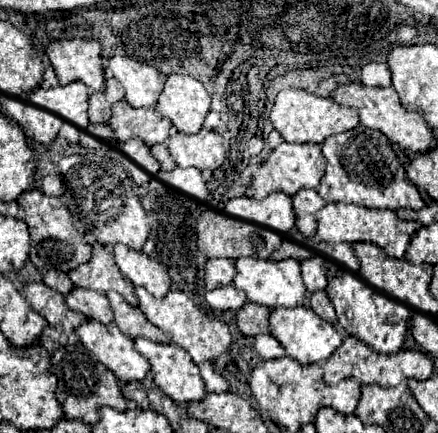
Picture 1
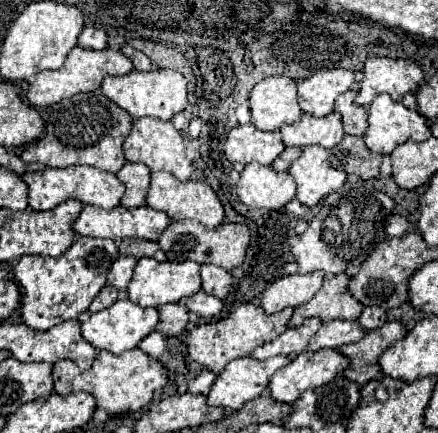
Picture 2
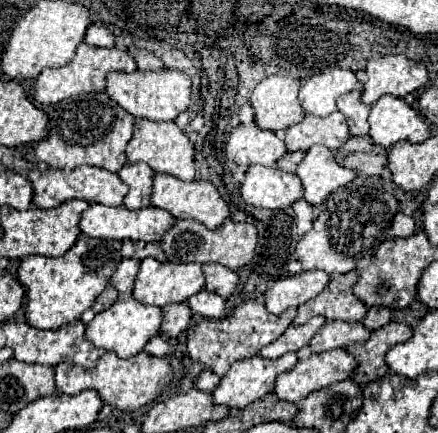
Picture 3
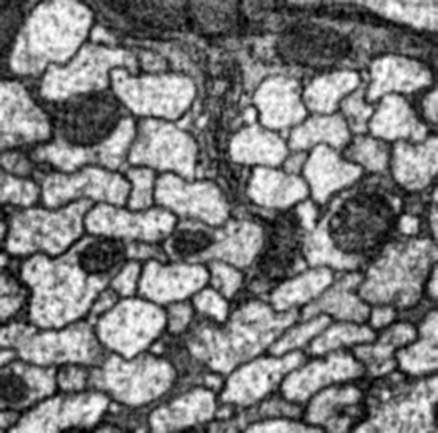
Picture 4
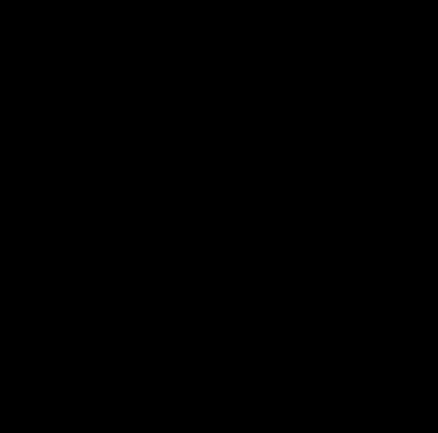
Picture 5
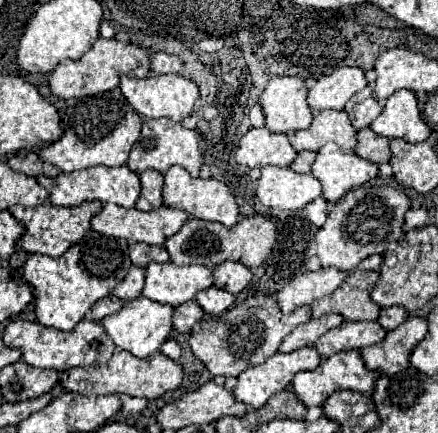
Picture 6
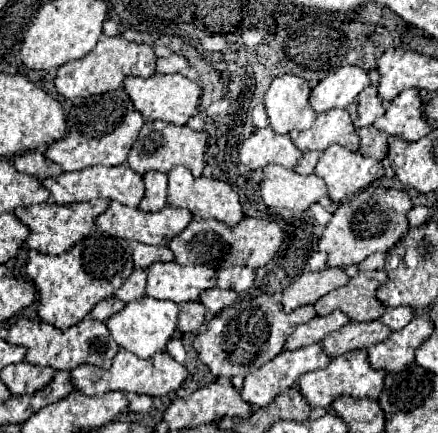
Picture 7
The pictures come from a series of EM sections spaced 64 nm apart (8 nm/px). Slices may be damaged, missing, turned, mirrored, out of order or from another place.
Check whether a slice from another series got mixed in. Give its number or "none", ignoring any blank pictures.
none

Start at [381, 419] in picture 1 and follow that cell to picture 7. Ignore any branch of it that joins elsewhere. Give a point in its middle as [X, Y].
[25, 378]

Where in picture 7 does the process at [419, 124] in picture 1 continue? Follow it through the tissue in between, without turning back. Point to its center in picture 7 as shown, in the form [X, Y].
[105, 70]

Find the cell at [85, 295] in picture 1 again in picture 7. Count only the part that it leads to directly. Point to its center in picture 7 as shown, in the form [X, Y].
[357, 335]

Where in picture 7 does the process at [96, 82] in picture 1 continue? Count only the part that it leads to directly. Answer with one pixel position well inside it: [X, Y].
[400, 69]

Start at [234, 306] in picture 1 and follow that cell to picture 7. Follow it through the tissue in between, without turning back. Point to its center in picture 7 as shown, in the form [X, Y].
[217, 300]

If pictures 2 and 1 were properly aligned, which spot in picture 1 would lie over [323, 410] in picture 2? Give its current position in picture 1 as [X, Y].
[83, 382]

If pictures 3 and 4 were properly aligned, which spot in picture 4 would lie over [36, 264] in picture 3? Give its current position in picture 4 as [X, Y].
[36, 264]

